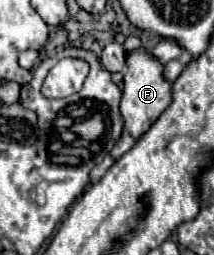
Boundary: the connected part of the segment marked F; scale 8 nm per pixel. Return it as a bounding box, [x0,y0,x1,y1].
[121,47,171,139]

